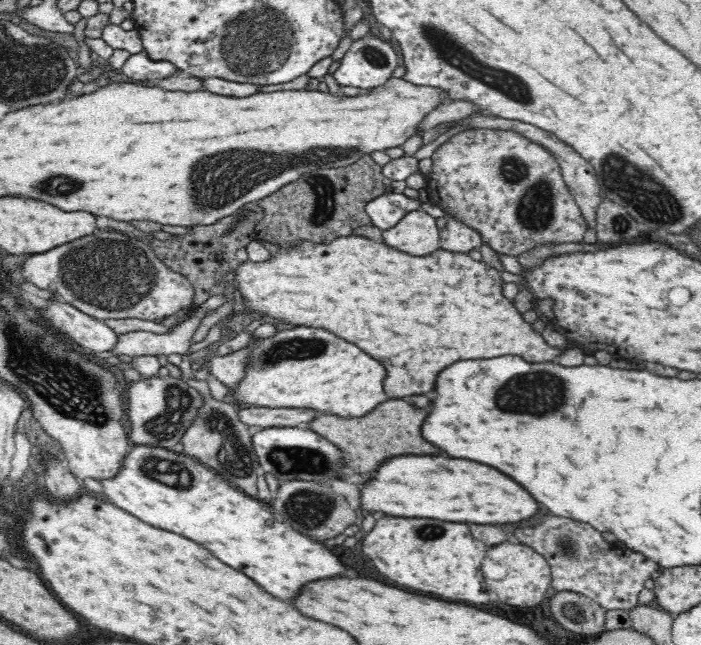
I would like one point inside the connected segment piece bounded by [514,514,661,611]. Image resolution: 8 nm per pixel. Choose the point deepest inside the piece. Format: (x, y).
(611, 574)

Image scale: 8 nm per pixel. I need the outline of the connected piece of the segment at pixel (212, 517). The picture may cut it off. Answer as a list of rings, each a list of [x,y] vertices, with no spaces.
[[[132,445],[123,460],[120,472],[113,479],[98,482],[95,487],[99,489],[99,493],[104,492],[117,507],[139,518],[145,524],[179,534],[201,544],[218,560],[230,564],[236,570],[242,570],[266,592],[284,598],[288,602],[294,602],[294,598],[300,594],[300,588],[308,582],[348,574],[348,568],[326,546],[274,520],[269,507],[244,491],[239,491],[214,470],[184,452],[175,453],[171,449],[150,445]]]

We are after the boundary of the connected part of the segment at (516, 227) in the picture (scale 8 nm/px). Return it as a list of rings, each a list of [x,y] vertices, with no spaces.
[[[464,129],[452,135],[443,144],[438,146],[433,152],[431,159],[433,164],[432,170],[426,178],[426,190],[428,191],[430,202],[443,208],[448,214],[455,214],[464,224],[477,230],[481,234],[483,242],[486,242],[496,253],[500,252],[516,257],[521,252],[529,251],[536,245],[544,244],[545,242],[556,242],[558,244],[562,244],[562,242],[582,243],[584,232],[586,232],[585,218],[581,213],[580,207],[576,204],[572,193],[569,191],[568,185],[563,179],[558,161],[556,161],[552,153],[549,153],[540,145],[528,140],[524,135],[520,135],[512,130]]]

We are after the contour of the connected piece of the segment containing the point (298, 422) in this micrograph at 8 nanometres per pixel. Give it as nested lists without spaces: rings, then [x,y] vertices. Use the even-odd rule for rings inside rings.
[[[250,406],[238,411],[238,418],[248,426],[298,427],[310,422],[320,413],[308,408],[268,408]]]

